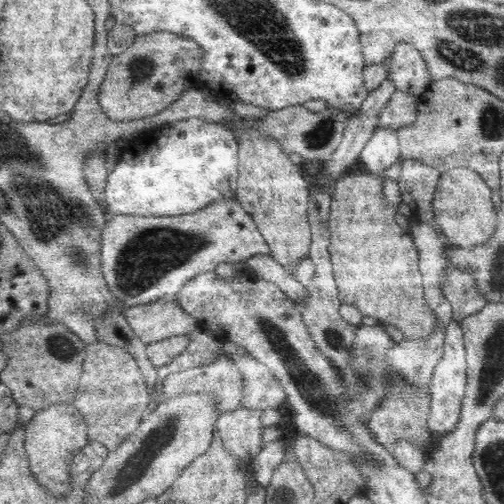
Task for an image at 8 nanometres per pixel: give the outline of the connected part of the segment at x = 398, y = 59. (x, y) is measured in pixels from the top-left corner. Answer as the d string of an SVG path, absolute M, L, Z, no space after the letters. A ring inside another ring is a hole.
M398 42L385 65L397 90L419 97L431 85L426 61L410 43Z

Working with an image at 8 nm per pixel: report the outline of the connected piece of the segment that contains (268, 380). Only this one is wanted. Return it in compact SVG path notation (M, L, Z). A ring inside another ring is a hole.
M248 352L232 361L240 369L240 373L242 373L243 380L245 381L244 394L242 394L240 407L260 409L260 411L266 410L266 408L282 409L281 405L286 400L286 391L284 391L284 387L276 382L274 373L266 365L258 362Z

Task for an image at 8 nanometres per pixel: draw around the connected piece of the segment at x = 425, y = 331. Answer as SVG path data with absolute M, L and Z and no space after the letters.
M348 175L334 184L328 218L331 233L329 253L339 297L342 303L356 306L363 316L377 318L377 324L392 325L400 329L404 333L404 339L427 339L437 325L437 318L424 298L419 251L415 246L414 233L404 231L396 223L397 207L390 204L383 193L385 180L384 176Z

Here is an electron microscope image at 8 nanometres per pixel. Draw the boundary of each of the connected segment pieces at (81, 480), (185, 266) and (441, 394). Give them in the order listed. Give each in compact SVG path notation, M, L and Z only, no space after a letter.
M88 438L86 448L82 448L78 454L72 456L72 468L70 468L72 488L84 487L92 474L104 464L109 451L103 444Z
M236 199L218 200L192 214L178 216L109 216L102 231L100 255L102 274L113 298L126 306L148 304L160 298L171 299L196 274L215 270L222 263L238 263L257 254L270 255L269 245L254 219Z
M454 319L448 323L443 351L444 354L440 362L438 362L433 370L430 387L431 407L427 425L432 432L447 435L452 430L456 430L456 424L460 422L462 398L464 398L467 386L468 361L465 351L465 340L461 323L456 322Z

